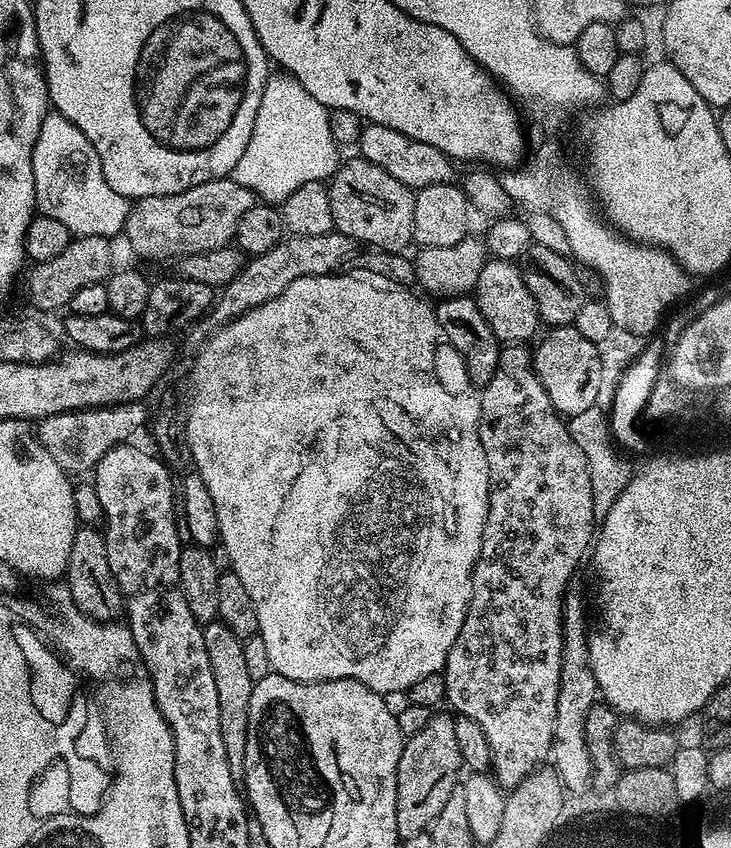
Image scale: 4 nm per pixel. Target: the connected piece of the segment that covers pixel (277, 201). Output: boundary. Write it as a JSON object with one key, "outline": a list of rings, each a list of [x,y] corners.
{"outline":[[[287,74],[269,75],[266,86],[262,90],[262,102],[258,102],[258,114],[254,114],[254,130],[250,134],[250,142],[246,142],[246,150],[242,150],[242,158],[238,158],[238,166],[230,174],[242,186],[252,191],[253,197],[263,203],[279,206],[284,203],[298,186],[306,186],[306,182],[324,182],[335,176],[342,157],[339,156],[336,139],[330,134],[329,109],[324,107],[306,86],[302,86],[294,77]]]}

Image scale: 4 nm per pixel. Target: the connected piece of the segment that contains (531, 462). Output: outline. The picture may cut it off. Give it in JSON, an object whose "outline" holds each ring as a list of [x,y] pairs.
{"outline":[[[513,344],[500,349],[498,370],[494,370],[494,378],[479,393],[480,397],[480,441],[482,450],[486,450],[486,466],[490,466],[490,490],[488,491],[488,513],[486,526],[482,534],[480,557],[472,571],[472,597],[468,603],[468,613],[464,619],[462,630],[450,646],[450,654],[444,663],[442,673],[446,682],[446,700],[453,704],[459,715],[470,718],[482,726],[482,734],[486,734],[486,742],[492,751],[492,767],[494,779],[501,789],[511,790],[520,785],[531,772],[536,771],[549,759],[552,750],[552,735],[556,725],[556,707],[560,693],[560,667],[564,661],[564,634],[562,631],[562,613],[564,598],[569,591],[568,579],[576,572],[580,559],[587,557],[590,545],[594,540],[594,525],[597,518],[594,514],[594,501],[591,498],[590,469],[582,454],[581,447],[571,437],[567,423],[562,419],[556,407],[550,402],[550,396],[536,376],[532,366],[532,352],[524,344]]]}

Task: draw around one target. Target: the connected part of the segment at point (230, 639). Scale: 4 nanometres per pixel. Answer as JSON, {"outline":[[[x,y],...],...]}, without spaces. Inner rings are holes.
{"outline":[[[219,622],[203,625],[206,654],[210,658],[210,674],[214,674],[214,686],[218,689],[218,719],[222,721],[222,746],[226,746],[226,758],[230,762],[232,775],[240,778],[244,774],[246,758],[246,738],[248,737],[248,707],[254,681],[250,678],[242,650],[244,641],[238,639],[230,630],[230,626]]]}

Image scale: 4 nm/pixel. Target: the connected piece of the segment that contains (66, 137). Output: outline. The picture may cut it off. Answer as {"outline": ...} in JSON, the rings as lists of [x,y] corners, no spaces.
{"outline":[[[49,111],[48,117],[42,122],[32,155],[32,169],[37,209],[43,215],[58,218],[58,222],[62,222],[62,226],[66,226],[73,237],[116,238],[123,233],[130,207],[129,197],[118,194],[118,190],[106,182],[98,150],[94,150],[90,138],[86,138],[86,134],[82,134],[82,130],[61,112]]]}

